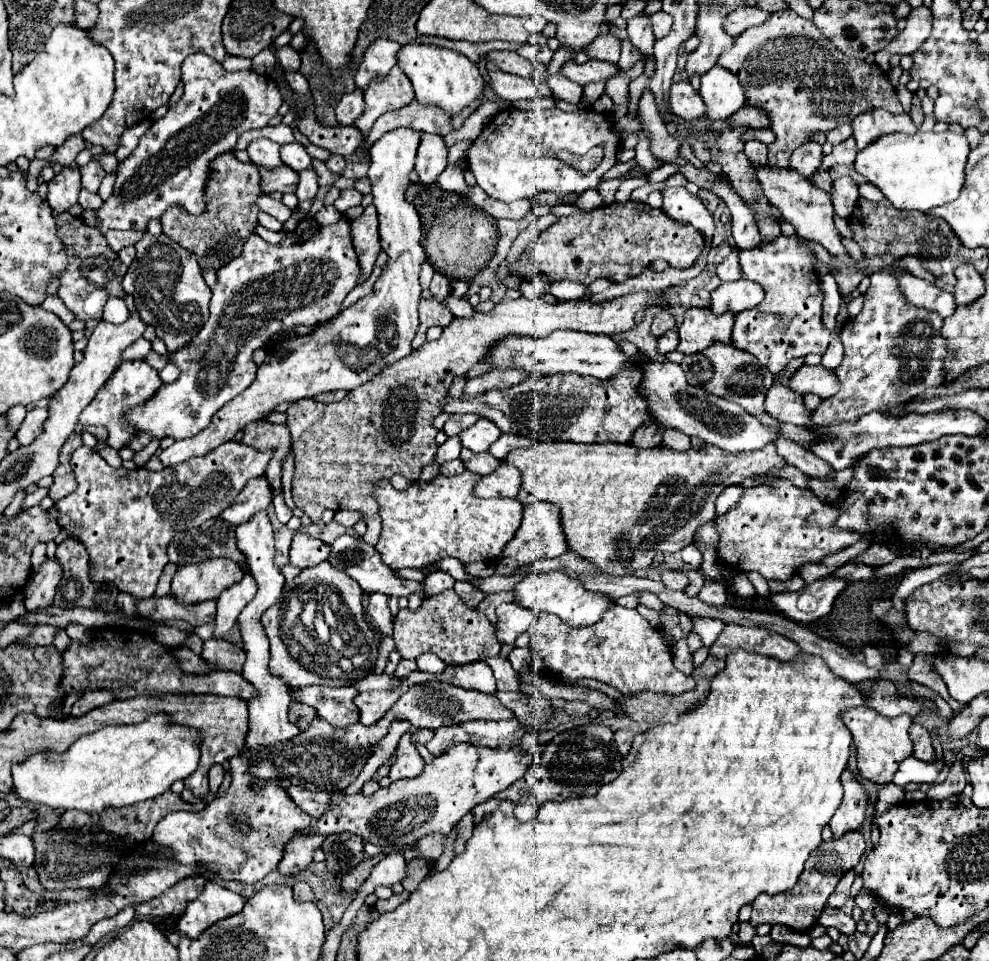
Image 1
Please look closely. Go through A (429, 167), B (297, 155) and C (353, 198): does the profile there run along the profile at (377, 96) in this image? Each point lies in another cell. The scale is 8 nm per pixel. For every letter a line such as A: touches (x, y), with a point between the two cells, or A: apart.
A: apart
B: apart
C: apart

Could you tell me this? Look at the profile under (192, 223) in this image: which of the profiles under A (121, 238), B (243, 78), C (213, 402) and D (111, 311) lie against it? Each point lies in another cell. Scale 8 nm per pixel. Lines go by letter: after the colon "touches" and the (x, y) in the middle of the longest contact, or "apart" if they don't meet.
A: apart
B: touches (204, 192)
C: touches (238, 254)
D: apart

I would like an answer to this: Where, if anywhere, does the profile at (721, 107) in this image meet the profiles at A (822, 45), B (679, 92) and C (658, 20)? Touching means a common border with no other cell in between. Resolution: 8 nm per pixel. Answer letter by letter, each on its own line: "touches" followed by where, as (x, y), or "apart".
A: touches (737, 78)
B: touches (705, 104)
C: apart

